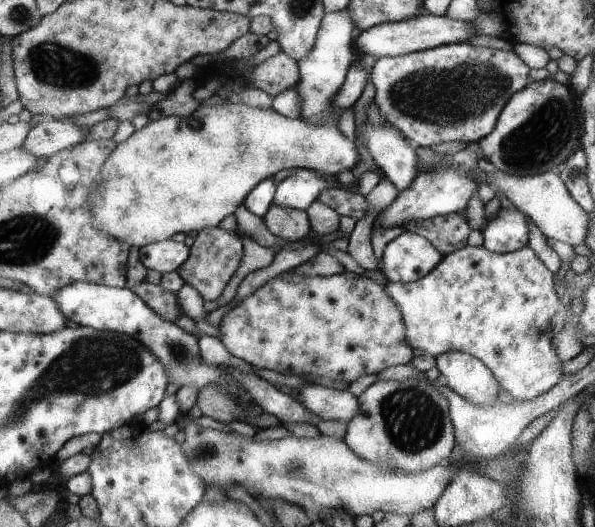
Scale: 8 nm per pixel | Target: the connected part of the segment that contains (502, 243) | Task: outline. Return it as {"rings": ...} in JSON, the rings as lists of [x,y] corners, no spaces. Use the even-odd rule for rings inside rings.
{"rings":[[[500,207],[481,229],[482,246],[504,254],[528,243],[527,218],[515,207]]]}

